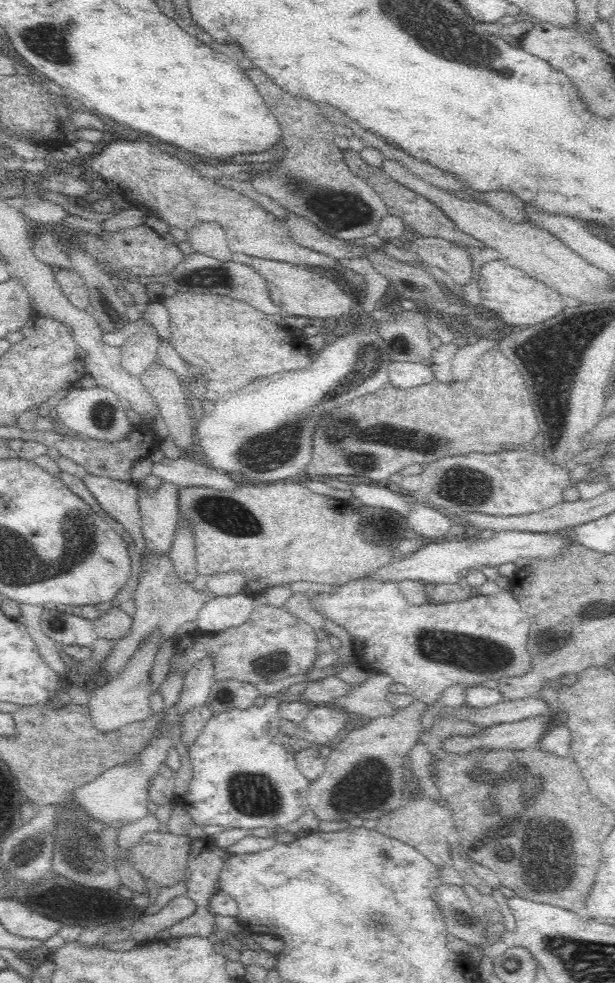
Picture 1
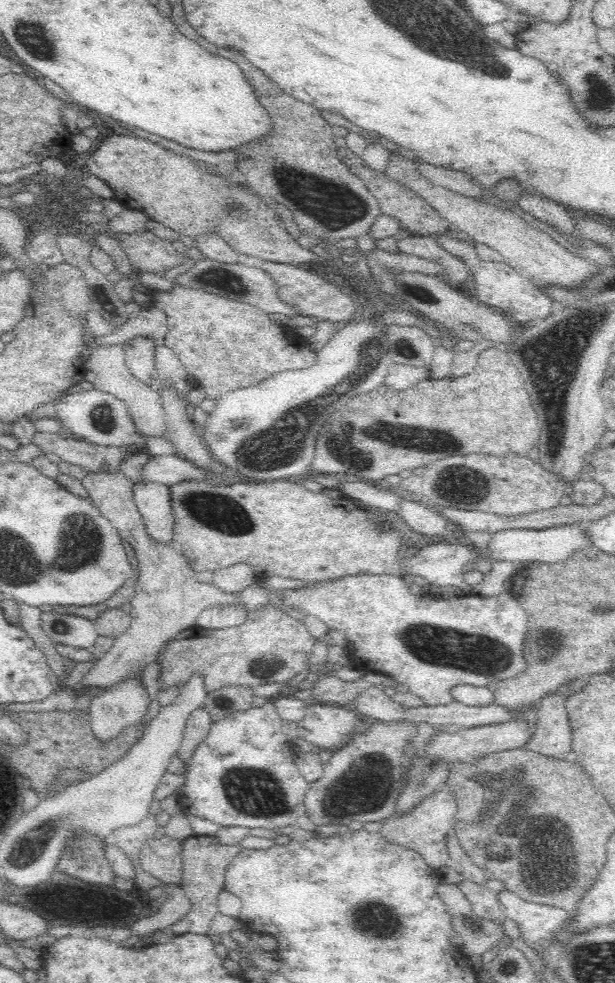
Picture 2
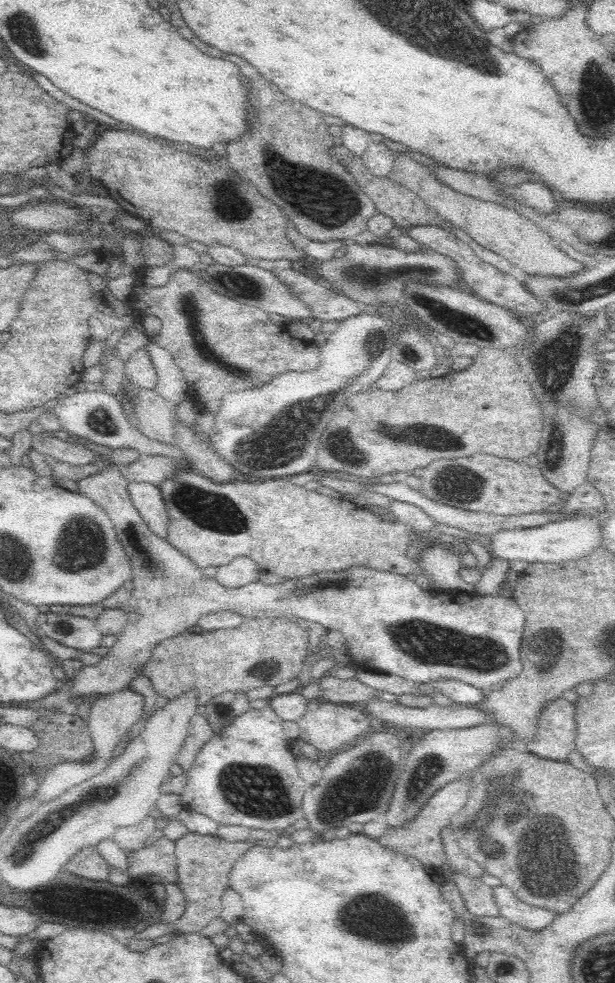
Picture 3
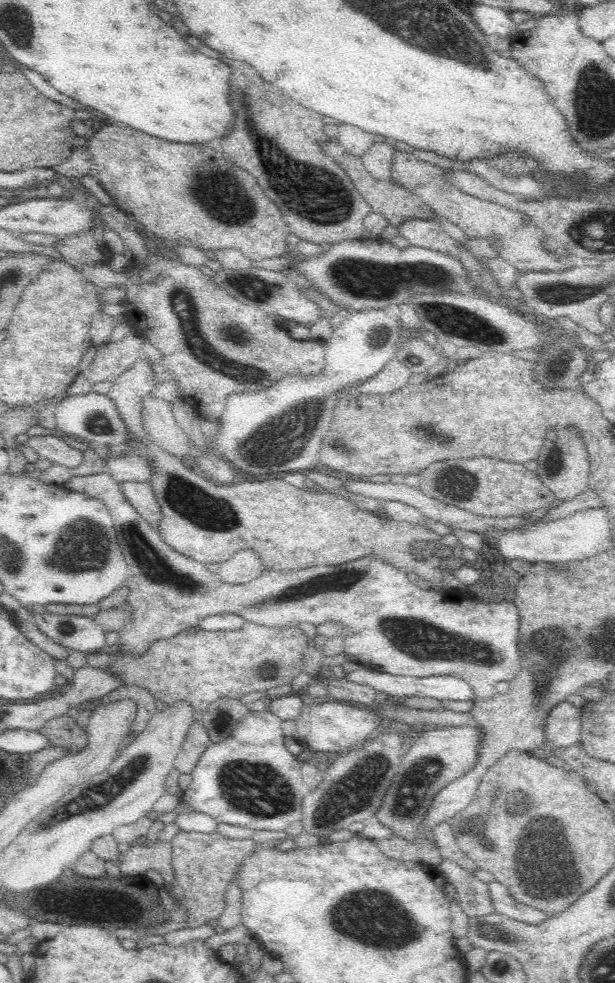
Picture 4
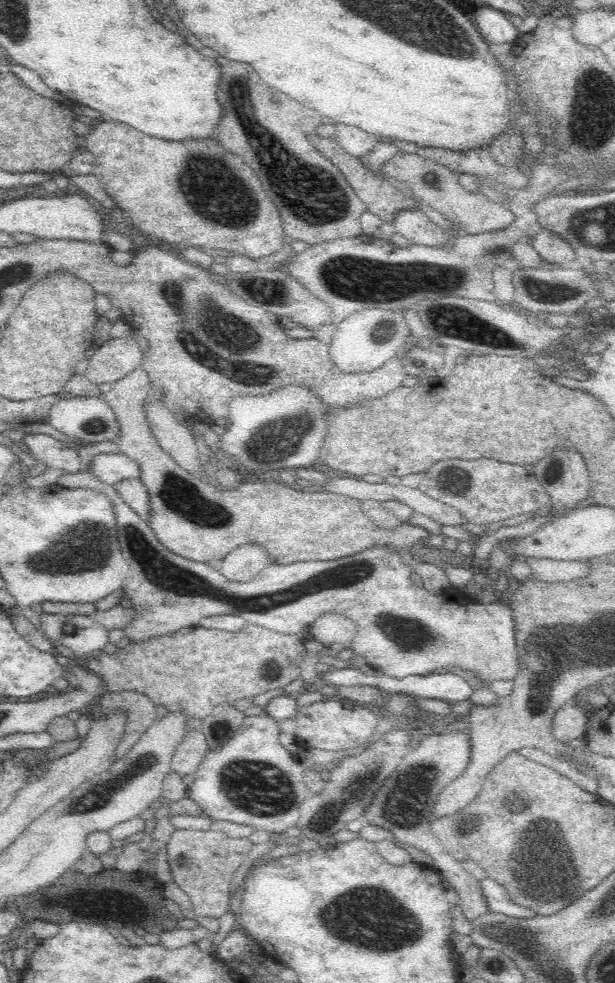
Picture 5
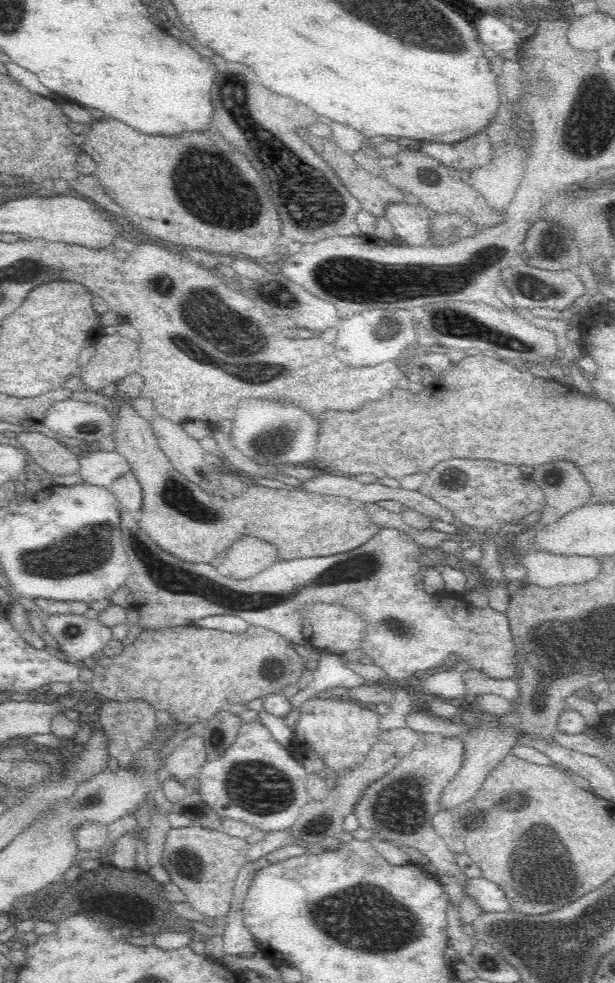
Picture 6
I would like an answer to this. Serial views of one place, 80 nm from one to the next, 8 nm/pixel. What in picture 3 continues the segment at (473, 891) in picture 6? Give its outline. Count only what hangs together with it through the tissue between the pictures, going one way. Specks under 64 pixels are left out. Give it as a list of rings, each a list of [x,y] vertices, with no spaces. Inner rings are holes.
[[[494,886],[492,890],[499,914],[512,923],[522,926],[522,929],[530,931],[546,929],[546,926],[550,925],[557,916],[554,911],[526,904],[507,886]]]

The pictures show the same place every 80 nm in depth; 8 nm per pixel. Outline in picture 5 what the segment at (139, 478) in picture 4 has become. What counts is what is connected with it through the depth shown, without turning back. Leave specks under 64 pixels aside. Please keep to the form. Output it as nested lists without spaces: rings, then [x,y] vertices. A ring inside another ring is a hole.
[[[98,454],[94,456],[86,474],[96,476],[101,484],[116,485],[122,480],[137,478],[140,475],[138,464],[124,454]]]

